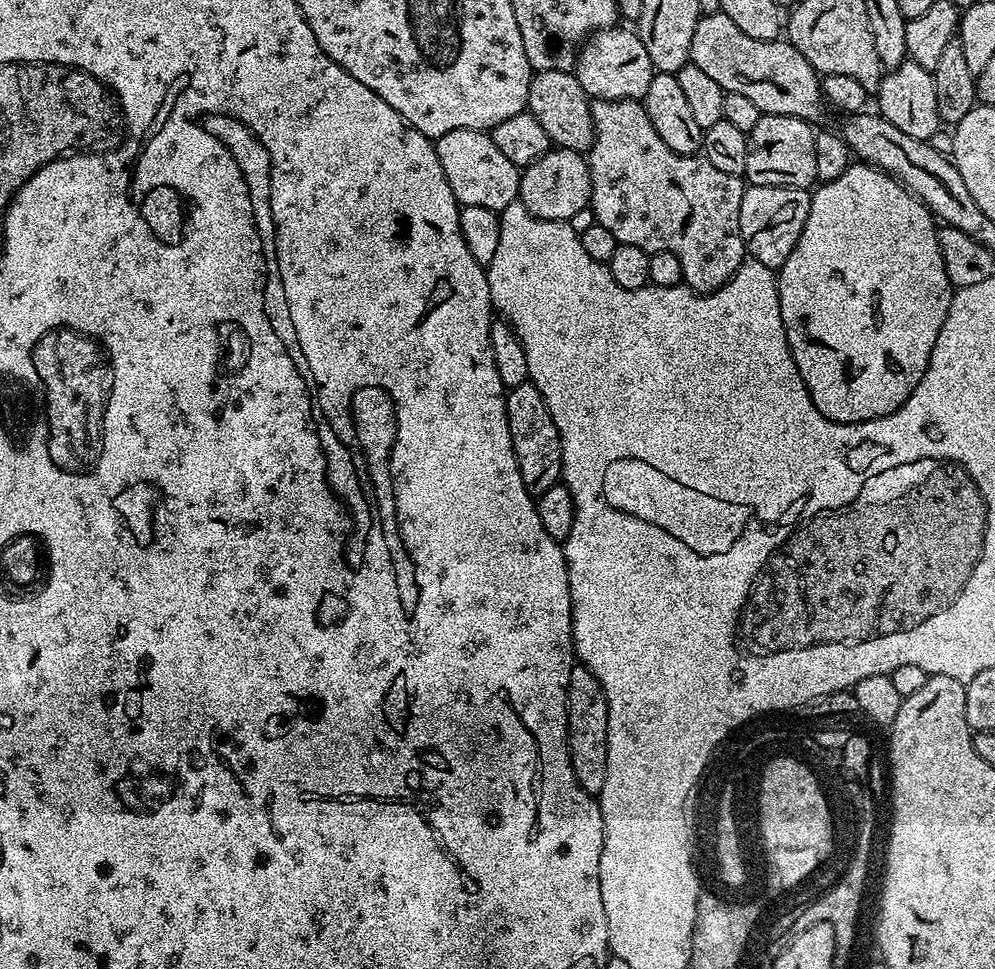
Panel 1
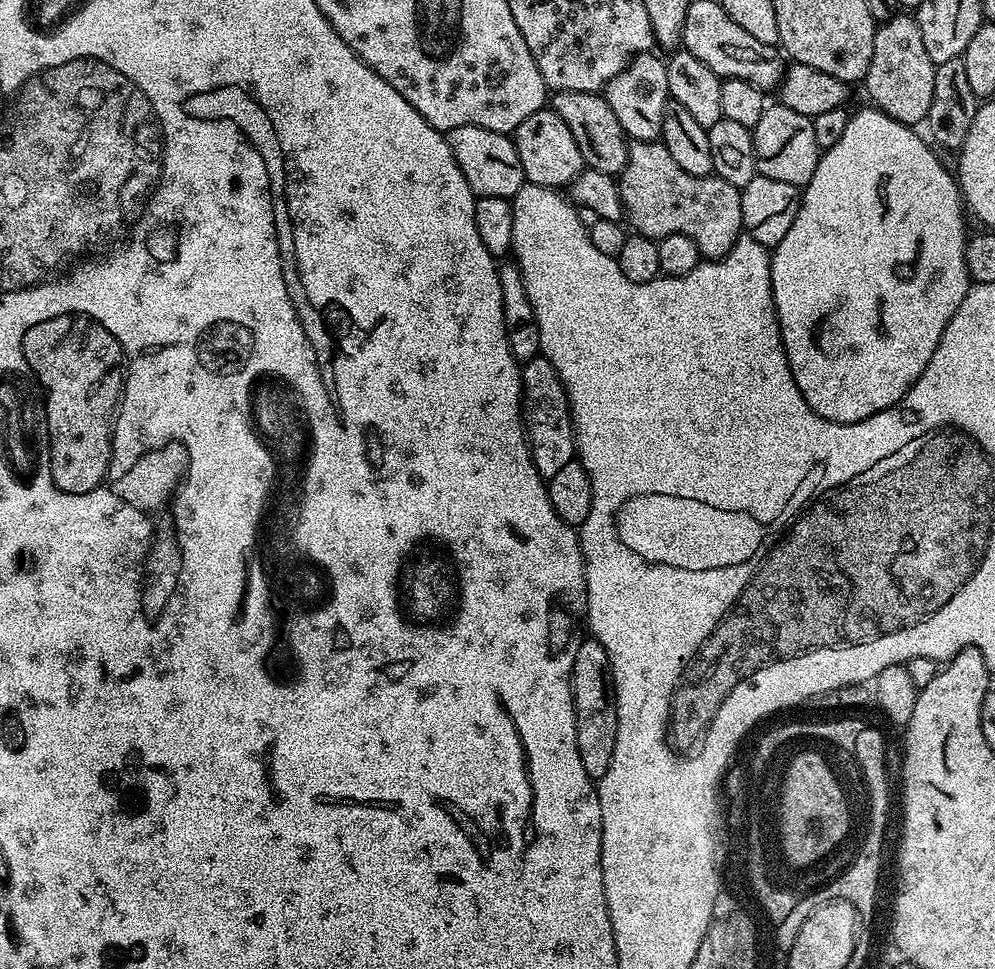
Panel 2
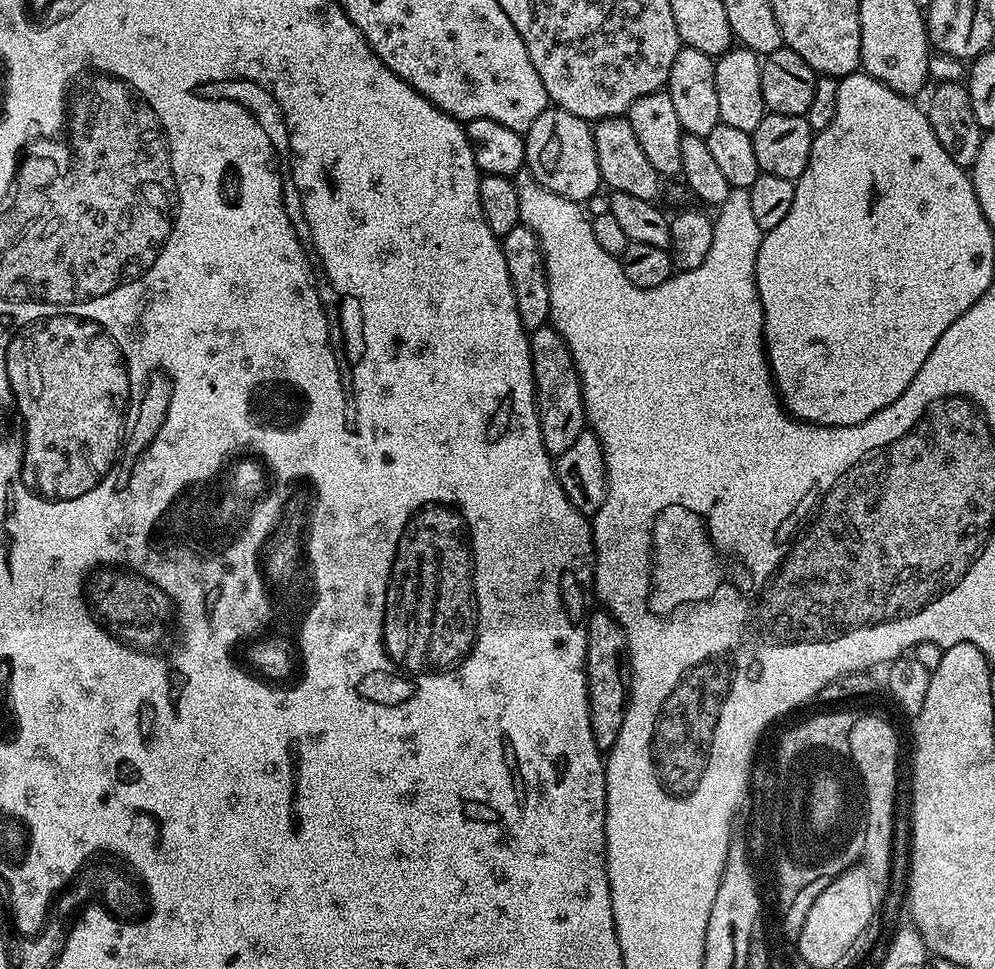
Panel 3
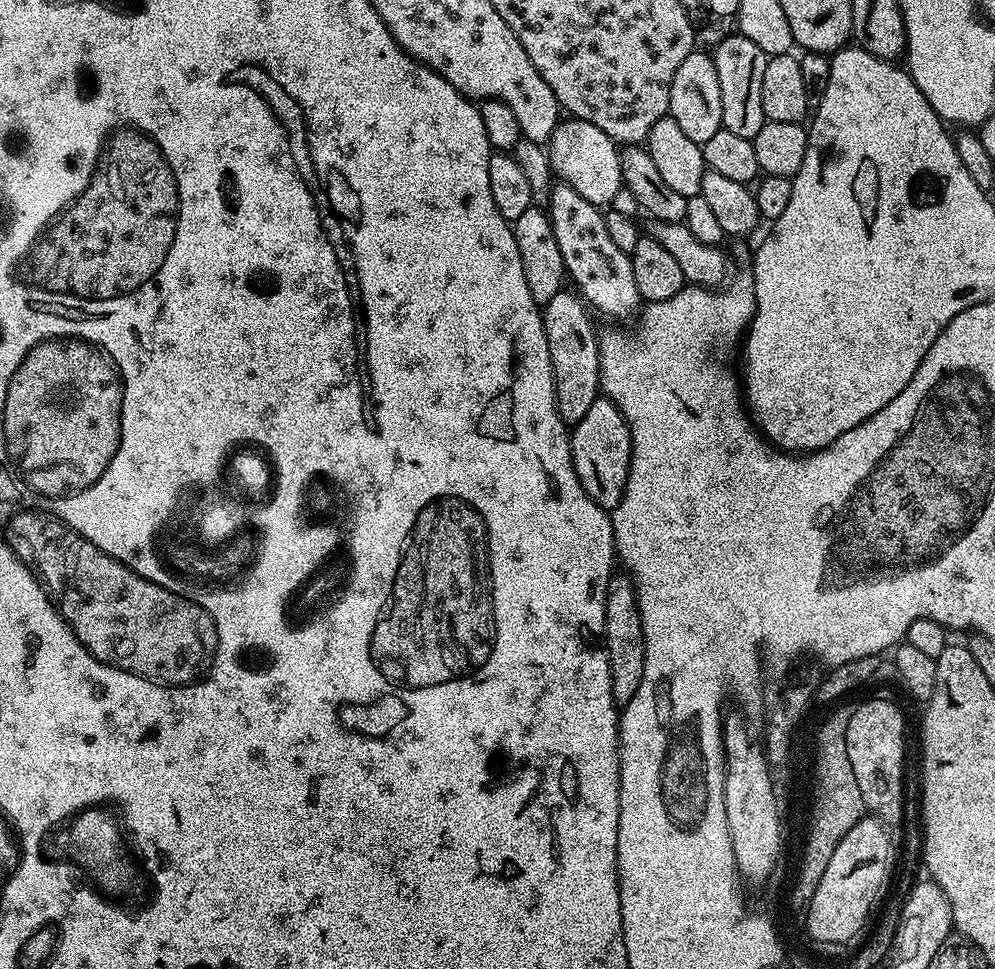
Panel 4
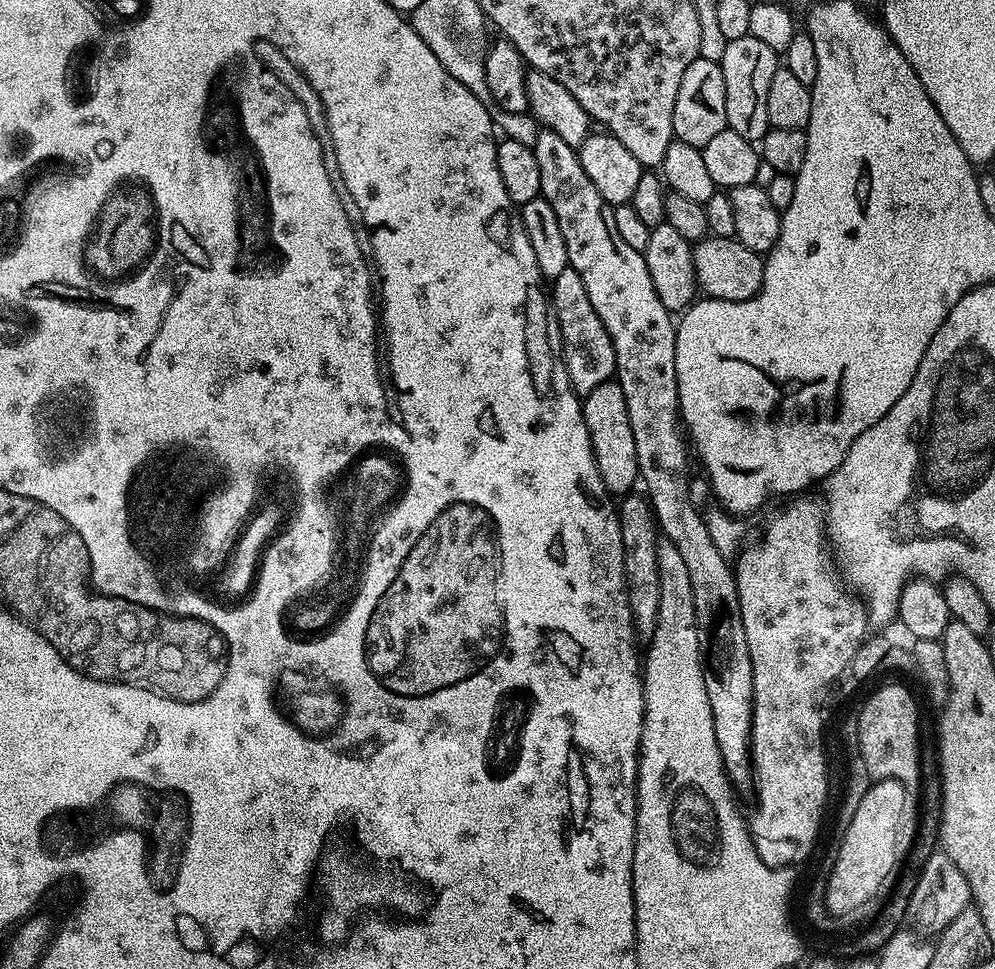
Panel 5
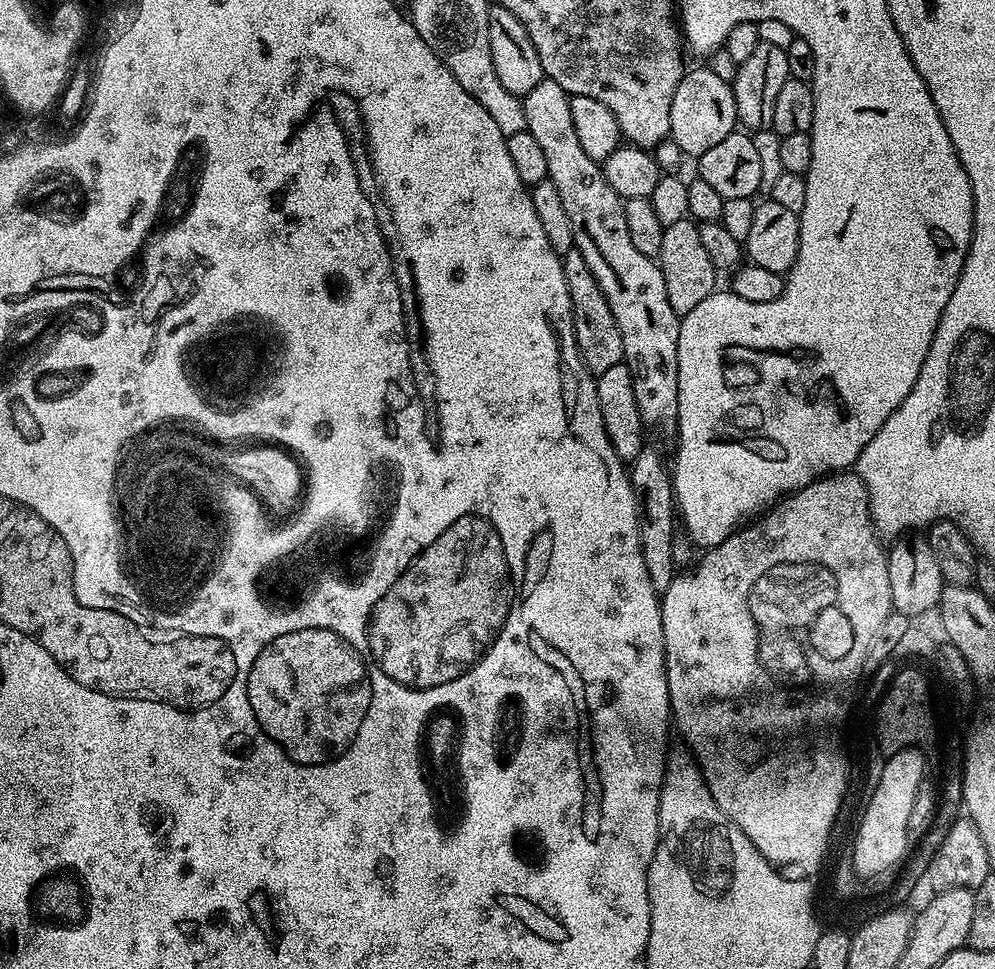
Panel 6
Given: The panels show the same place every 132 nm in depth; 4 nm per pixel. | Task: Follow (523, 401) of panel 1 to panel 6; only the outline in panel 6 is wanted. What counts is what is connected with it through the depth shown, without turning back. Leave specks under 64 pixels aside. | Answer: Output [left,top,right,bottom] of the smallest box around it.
[562,248,624,377]

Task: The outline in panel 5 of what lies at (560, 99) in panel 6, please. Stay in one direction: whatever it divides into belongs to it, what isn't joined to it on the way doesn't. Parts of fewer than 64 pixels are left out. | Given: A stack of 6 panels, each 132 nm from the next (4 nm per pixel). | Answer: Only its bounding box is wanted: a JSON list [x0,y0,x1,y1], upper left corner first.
[532,130,754,789]

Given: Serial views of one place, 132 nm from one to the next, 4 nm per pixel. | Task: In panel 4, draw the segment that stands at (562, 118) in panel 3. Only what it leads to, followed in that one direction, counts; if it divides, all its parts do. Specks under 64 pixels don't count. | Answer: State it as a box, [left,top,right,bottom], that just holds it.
[546,118,624,206]

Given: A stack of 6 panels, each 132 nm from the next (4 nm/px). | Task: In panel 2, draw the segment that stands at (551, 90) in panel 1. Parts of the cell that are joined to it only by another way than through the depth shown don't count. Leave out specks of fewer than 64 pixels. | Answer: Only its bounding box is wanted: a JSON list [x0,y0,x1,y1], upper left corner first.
[550,90,630,177]

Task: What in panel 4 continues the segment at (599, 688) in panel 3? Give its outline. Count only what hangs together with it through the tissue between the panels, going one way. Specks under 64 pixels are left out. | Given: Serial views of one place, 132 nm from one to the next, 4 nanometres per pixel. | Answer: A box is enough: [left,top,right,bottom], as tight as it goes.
[604,574,644,706]

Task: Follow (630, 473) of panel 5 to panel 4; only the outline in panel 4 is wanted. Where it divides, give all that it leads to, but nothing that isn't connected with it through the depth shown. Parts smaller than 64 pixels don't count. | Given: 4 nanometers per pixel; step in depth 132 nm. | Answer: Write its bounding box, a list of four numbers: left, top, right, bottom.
[570,398,632,510]

